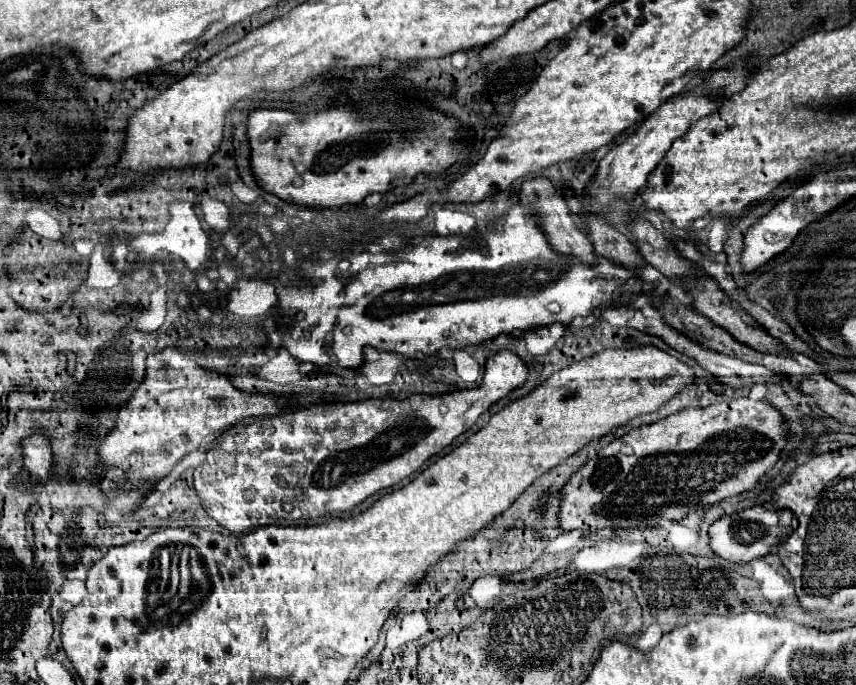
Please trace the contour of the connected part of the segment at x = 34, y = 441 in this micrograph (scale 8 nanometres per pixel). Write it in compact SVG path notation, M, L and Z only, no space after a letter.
M40 435L26 437L22 441L24 449L24 469L26 475L38 475L38 477L48 477L48 471L54 463L52 451L50 451L50 441Z

